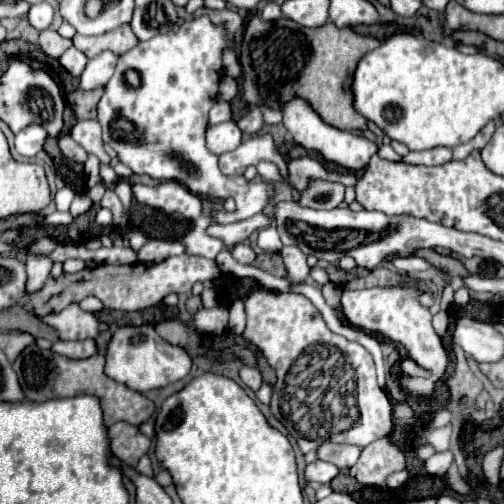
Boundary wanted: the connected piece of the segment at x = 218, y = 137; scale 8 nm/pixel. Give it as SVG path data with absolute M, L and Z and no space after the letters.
M222 122L206 130L206 146L216 156L234 150L240 142L242 142L242 132L234 122Z

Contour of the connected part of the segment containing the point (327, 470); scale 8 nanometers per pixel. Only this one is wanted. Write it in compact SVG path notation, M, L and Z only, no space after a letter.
M322 460L308 464L306 472L304 472L308 482L320 482L320 484L330 484L332 478L336 478L338 474L340 474L340 468L336 468L334 464L322 462Z

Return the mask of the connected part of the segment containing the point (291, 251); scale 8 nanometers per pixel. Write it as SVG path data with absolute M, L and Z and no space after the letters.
M282 246L280 254L286 256L288 280L292 280L292 282L304 282L304 278L310 272L310 266L306 264L304 252L300 252L300 248L296 248L296 246Z

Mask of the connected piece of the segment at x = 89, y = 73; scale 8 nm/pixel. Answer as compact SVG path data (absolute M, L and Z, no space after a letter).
M108 50L102 52L100 56L92 58L80 76L80 88L82 90L94 90L98 86L104 86L114 74L116 60L118 60L118 56L108 52Z

